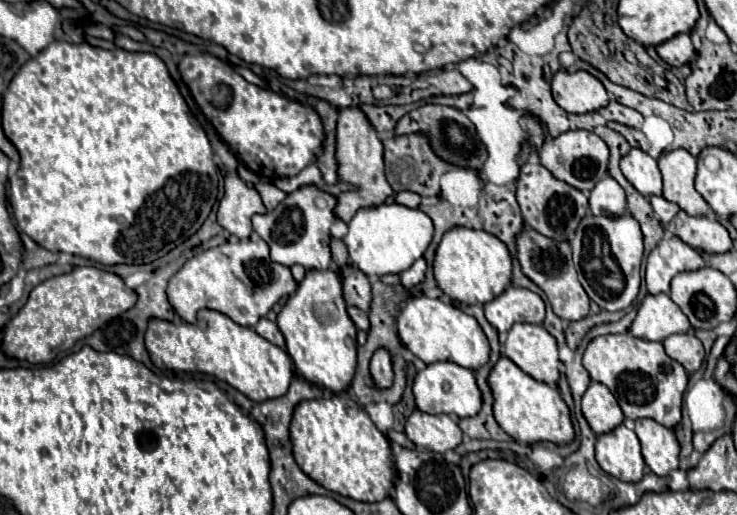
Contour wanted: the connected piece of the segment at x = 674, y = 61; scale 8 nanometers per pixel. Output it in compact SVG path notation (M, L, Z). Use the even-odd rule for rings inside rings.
M685 32L677 34L677 36L661 42L661 44L657 44L655 50L657 50L659 58L663 62L671 64L671 66L683 66L683 64L687 64L693 58L693 54L695 54L691 38Z

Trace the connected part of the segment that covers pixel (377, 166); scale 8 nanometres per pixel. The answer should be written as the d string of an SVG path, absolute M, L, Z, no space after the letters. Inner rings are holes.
M357 106L343 108L337 122L337 160L341 164L341 180L359 186L355 192L341 192L339 204L337 204L337 218L343 222L349 222L357 208L363 208L365 204L381 204L381 200L387 200L393 190L385 178L385 164L383 164L383 142L379 140L379 134L367 120L365 112Z

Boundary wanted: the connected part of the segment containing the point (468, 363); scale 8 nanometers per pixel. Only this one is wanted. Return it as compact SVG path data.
M425 294L413 296L397 314L397 334L401 342L425 364L431 362L453 362L469 370L477 370L489 360L489 342L479 322L461 312L453 304L445 304L439 298L429 298Z

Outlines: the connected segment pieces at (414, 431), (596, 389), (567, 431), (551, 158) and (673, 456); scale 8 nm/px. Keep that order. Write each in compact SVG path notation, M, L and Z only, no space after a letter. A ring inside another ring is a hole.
M415 410L405 422L405 434L409 440L429 452L447 452L461 444L461 428L447 414L427 414Z
M595 380L589 382L589 386L583 394L581 412L595 434L611 432L625 418L615 396L611 394L611 390L605 384L595 382Z
M501 356L499 362L491 368L487 384L493 392L495 420L513 440L523 444L535 444L535 442L567 444L573 440L575 430L571 424L569 408L555 386L547 386L545 382L533 380L507 356Z
M569 130L569 132L559 134L557 138L545 140L541 146L539 158L541 158L541 164L547 170L551 170L559 180L565 180L577 190L589 194L593 190L593 184L597 184L597 180L607 176L609 148L597 134L589 130Z
M639 418L635 420L635 434L639 436L641 450L643 450L643 460L645 464L657 474L657 476L669 476L671 470L679 468L679 442L673 434L673 430L657 424L651 418Z

